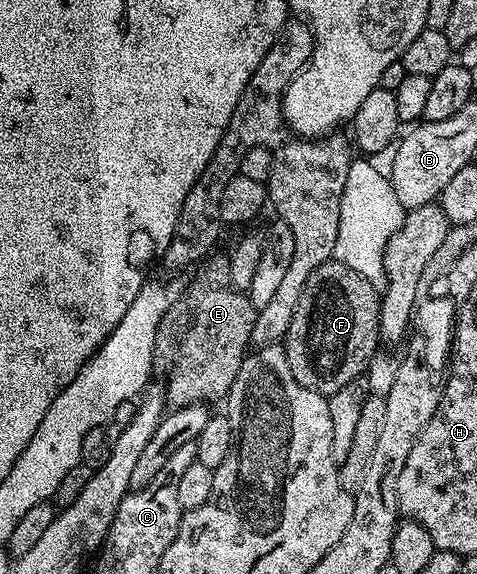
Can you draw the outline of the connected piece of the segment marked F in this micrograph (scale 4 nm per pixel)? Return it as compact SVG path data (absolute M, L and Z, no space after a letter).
M334 259L319 266L307 278L291 326L283 337L287 362L299 386L307 386L327 398L339 386L347 386L347 382L362 375L378 355L377 344L382 343L380 313L378 285L367 282L363 274L355 274L351 266L343 266Z

